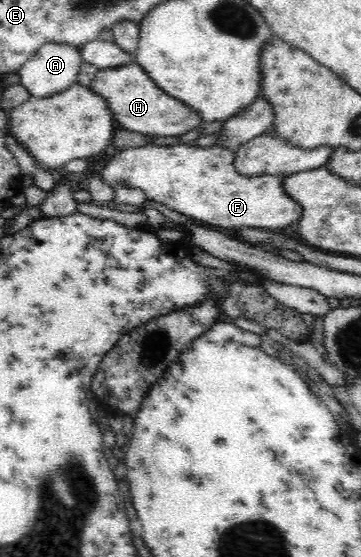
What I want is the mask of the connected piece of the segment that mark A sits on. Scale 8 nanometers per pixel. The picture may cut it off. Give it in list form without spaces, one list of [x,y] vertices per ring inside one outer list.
[[[51,42],[43,44],[17,74],[31,96],[43,98],[76,84],[82,64],[81,48]]]

